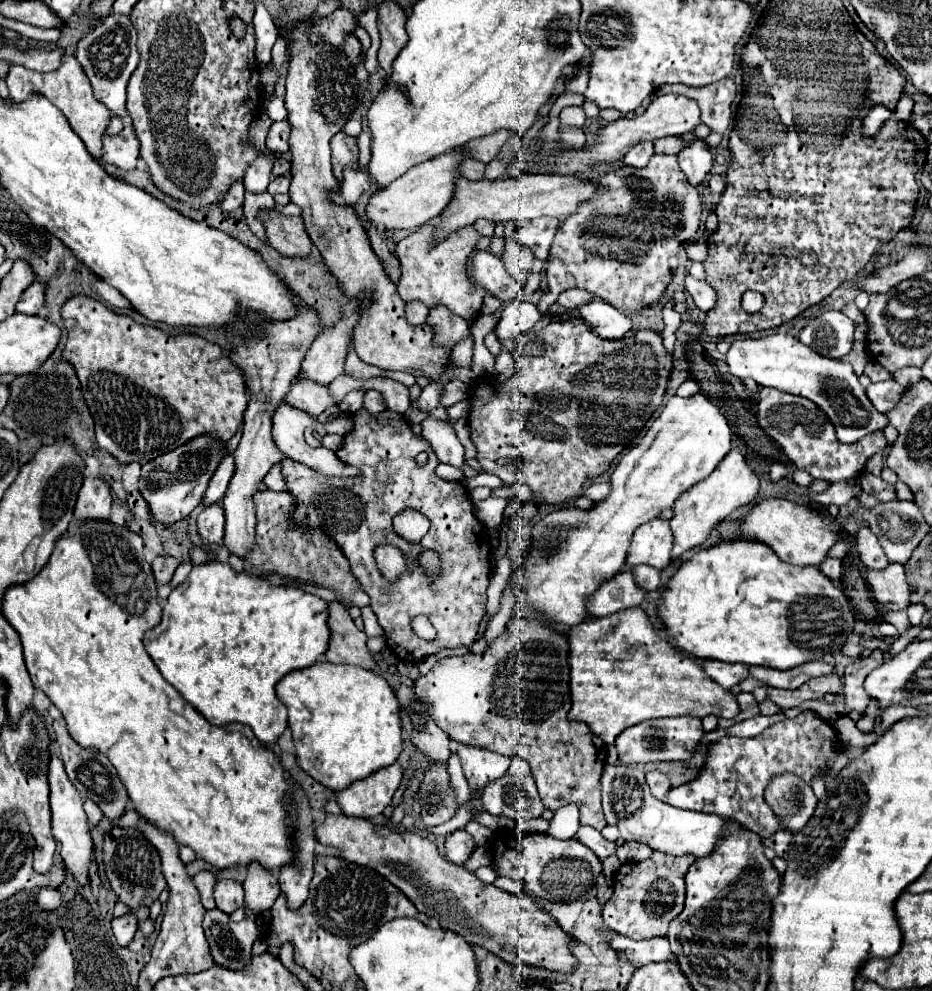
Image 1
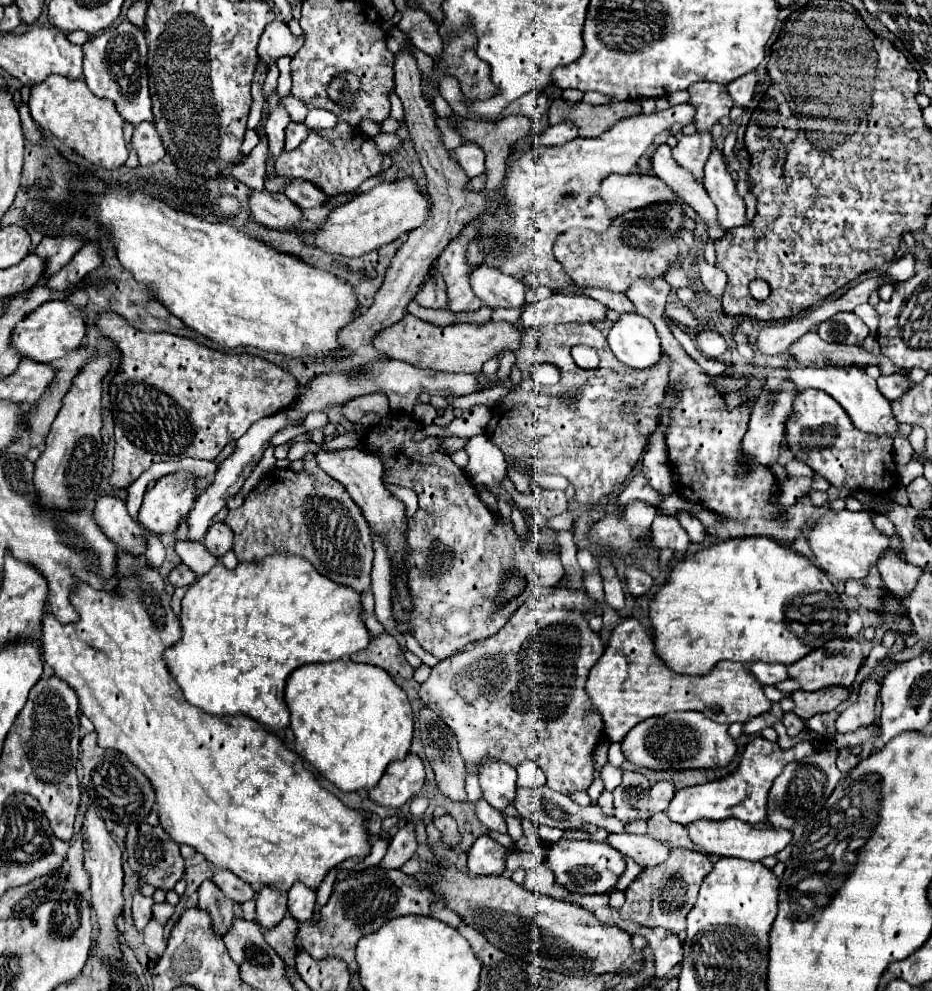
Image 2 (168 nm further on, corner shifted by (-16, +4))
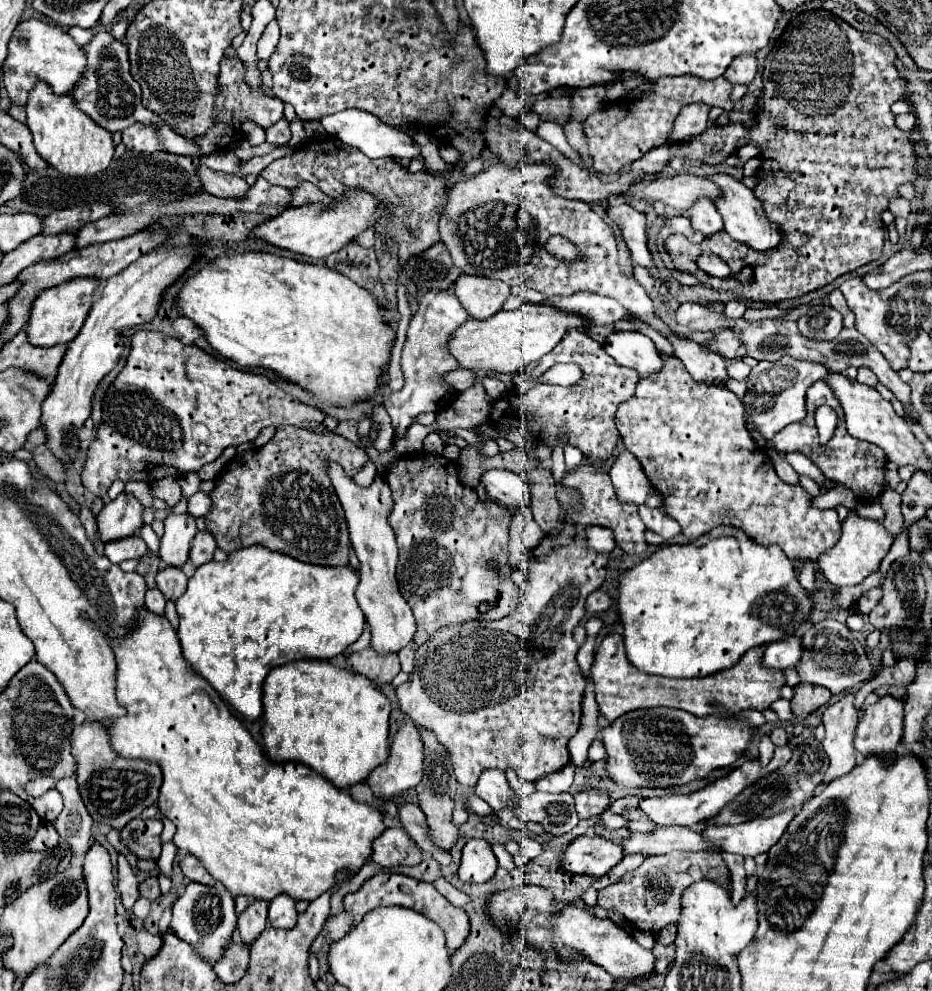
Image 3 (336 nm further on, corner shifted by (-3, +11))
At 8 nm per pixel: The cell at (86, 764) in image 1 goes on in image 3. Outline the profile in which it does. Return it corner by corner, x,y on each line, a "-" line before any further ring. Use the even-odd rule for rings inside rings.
83,722
73,728
71,752
77,762
77,782
83,804
87,806
93,820
121,830
129,820
137,818
147,806
153,806
159,796
161,770
157,764
143,760
127,760
119,756
107,738
103,722

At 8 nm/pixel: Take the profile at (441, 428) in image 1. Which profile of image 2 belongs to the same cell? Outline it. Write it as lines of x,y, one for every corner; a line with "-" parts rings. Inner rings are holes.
472,437
466,445
470,463
466,467
474,485
500,487
506,479
506,459
502,451
486,437

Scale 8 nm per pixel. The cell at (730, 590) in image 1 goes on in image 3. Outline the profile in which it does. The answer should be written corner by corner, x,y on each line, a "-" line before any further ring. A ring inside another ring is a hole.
739,530
737,536
719,536
705,546
693,546
693,544
671,544
649,558
645,558
641,564
633,566
627,570
621,580
619,580
619,604
617,612
623,622
623,638
625,638
625,650
627,658
631,660
633,666
647,674
657,674
657,676
671,676
671,678
697,678
697,676
709,676
711,672
719,672
725,668
731,668
747,650
765,646
775,640
785,640
787,636
795,636
797,628
811,616
813,612
813,602
811,602
811,592
807,592
799,584
799,576
793,568
793,562
773,544
773,546
761,546
755,540
751,540
743,530

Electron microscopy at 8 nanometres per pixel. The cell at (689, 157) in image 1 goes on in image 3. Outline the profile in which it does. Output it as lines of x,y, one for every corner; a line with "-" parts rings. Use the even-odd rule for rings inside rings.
721,172
707,176
707,180
711,180
713,184
719,184
719,190
723,192
723,196
719,196
719,200
713,200
713,202
715,202
715,208
719,210
719,214
721,214
721,218
725,222
725,230
729,232
731,238
735,238
739,242
745,242
755,250
769,250
769,248
775,248
781,242
779,226
771,224
765,218
761,202
755,198
755,194
749,188
745,188
733,176
721,174

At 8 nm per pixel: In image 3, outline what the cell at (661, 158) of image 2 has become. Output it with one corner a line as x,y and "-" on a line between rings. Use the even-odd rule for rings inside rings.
695,200
695,204
687,210
687,216
695,232
701,232
703,236
723,230
723,220
711,200

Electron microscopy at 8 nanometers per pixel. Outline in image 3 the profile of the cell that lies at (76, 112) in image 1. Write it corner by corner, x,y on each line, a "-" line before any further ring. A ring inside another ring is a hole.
39,82
31,90
27,100
27,126
33,134
33,142
37,152
47,160
53,168
69,176
91,176
105,170
113,158
113,142
111,132
93,124
85,112
79,112
71,94
55,96
47,84

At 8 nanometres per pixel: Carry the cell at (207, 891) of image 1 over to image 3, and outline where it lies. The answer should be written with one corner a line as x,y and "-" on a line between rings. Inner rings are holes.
189,882
183,896
173,904
173,920
171,930
185,942
193,944
195,950
203,956
203,960
217,960
223,952
229,936
233,934
237,924
235,902
233,896
227,894
227,888
205,886
199,882

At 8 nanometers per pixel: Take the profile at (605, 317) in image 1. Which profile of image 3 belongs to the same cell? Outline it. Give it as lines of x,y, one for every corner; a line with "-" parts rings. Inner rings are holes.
609,332
605,338
605,352
621,366
633,368
641,378
661,368
661,358
655,344
639,332

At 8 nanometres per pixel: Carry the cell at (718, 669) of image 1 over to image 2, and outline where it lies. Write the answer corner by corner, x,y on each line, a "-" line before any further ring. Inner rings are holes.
752,663
752,675
764,685
778,685
790,677
788,669
780,663

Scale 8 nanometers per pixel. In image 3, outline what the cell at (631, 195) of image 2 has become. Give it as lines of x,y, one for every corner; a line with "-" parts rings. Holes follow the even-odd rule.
677,174
677,176
655,176
635,180
625,194
619,194
625,202
661,202
665,206
675,208
675,212
685,212
697,198
715,198
719,196
719,188
707,178

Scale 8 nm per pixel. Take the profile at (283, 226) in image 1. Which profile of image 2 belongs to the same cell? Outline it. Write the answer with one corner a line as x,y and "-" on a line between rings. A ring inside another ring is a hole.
252,191
250,193
250,211
252,217
270,229
292,229
302,221
302,211
288,201
284,193
270,191

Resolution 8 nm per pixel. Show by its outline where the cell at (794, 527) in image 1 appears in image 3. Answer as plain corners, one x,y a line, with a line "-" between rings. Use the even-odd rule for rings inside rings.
849,512
849,516
841,522
841,536
833,548
823,552
817,560
817,568
827,576
827,580
833,584
833,588
841,586
853,586
861,584
865,576
869,576
873,570
879,568
881,560
889,552
893,544
891,534
883,528
881,522
861,518
857,512

